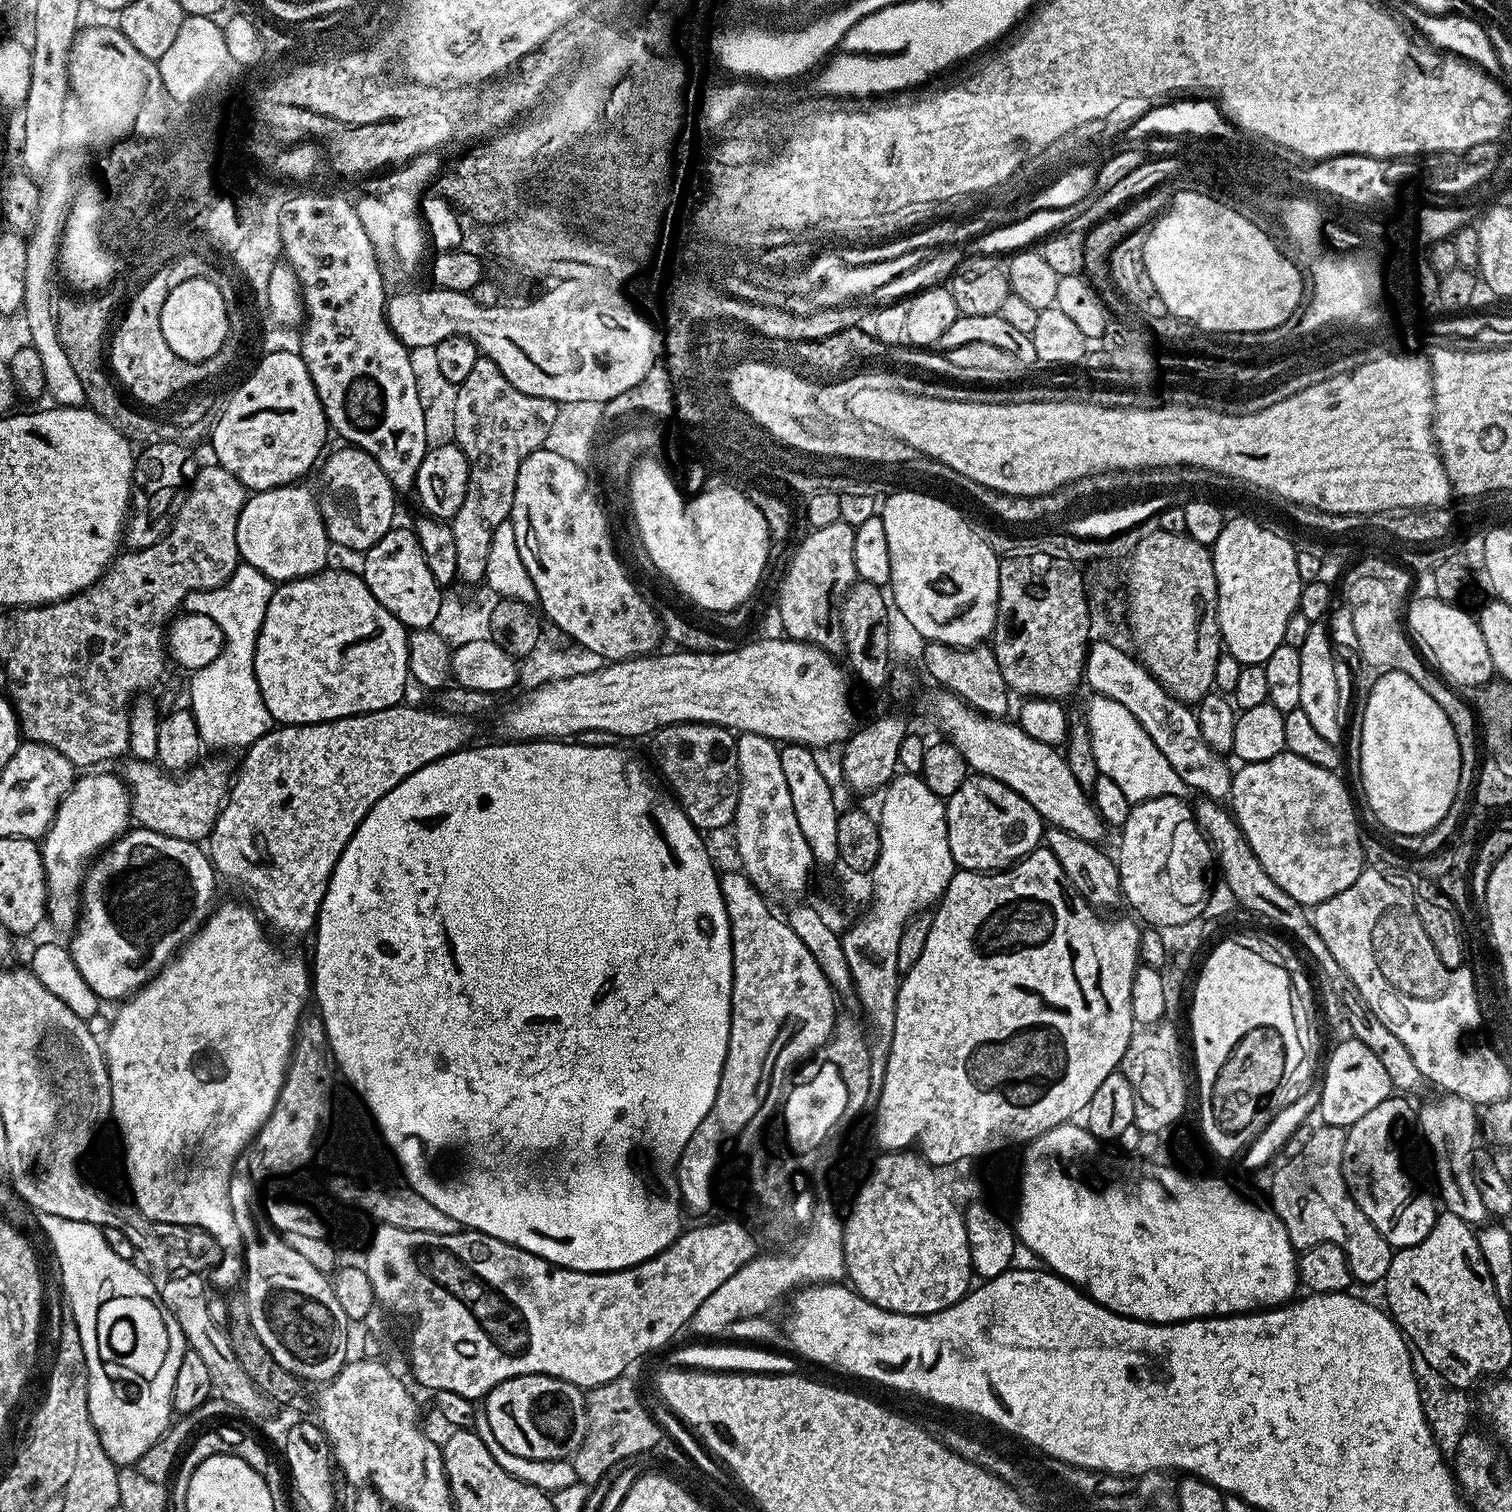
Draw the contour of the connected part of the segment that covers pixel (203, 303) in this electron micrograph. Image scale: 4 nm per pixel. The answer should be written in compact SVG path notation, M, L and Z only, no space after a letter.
M190 277L173 283L162 306L162 338L178 358L199 362L211 360L229 343L228 306L219 287L206 277Z

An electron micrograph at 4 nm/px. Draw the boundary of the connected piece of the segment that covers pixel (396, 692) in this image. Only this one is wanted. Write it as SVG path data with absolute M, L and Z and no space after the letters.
M325 567L323 572L315 572L313 576L303 576L300 580L285 580L273 587L270 606L266 606L266 618L262 618L262 630L258 634L258 642L254 650L254 674L258 678L258 686L262 690L262 702L266 702L266 710L270 710L273 721L277 725L285 724L321 724L324 720L337 720L343 716L357 716L363 712L386 710L401 703L405 699L404 687L410 684L408 674L408 634L403 622L394 618L374 594L370 594L370 586L366 586L363 575L359 571L347 572L344 568Z

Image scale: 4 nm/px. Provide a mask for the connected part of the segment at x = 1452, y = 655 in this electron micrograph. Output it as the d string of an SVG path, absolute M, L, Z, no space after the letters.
M1435 598L1414 600L1406 608L1406 628L1415 643L1426 653L1435 671L1460 690L1474 690L1493 679L1490 650L1486 650L1486 638L1482 638L1479 619L1473 613L1471 616L1463 612L1461 605L1456 602Z

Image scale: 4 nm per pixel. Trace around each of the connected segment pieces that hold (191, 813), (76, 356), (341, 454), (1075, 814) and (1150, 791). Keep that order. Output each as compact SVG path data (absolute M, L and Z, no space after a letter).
M128 758L123 764L122 779L132 801L131 819L139 827L170 838L207 841L218 814L228 801L230 772L228 776L226 761L204 758L196 767L179 774L165 772L159 764L150 760Z
M88 294L83 298L85 300L64 300L61 304L59 301L55 305L55 310L56 333L59 334L62 346L66 350L66 358L70 358L70 366L74 366L76 380L82 382L87 407L106 422L110 422L110 426L117 428L128 441L135 442L137 445L140 443L140 446L147 446L161 435L161 425L156 425L148 416L139 416L131 408L133 405L122 395L117 381L110 375L110 368L106 363L106 337L110 332L108 319L112 316L112 300L108 294Z
M340 446L337 452L329 451L323 461L318 487L318 503L329 541L341 544L352 552L363 554L372 548L394 527L398 493L382 474L382 466L361 448Z
M937 691L936 709L932 716L945 732L947 743L953 744L966 758L969 769L981 776L989 776L1014 790L1034 810L1041 820L1053 828L1061 828L1083 840L1100 842L1106 825L1100 819L1089 793L1070 774L1070 766L1053 745L1043 744L1021 730L1019 723L1008 718L984 716L960 700L953 692Z
M1096 694L1091 698L1093 700L1088 704L1086 723L1088 731L1092 734L1094 762L1100 775L1114 781L1132 804L1163 796L1183 797L1186 789L1182 778L1174 774L1174 766L1166 762L1162 750L1154 746L1154 738L1150 738L1146 730L1142 730L1138 718L1134 718L1134 714L1126 710L1126 706L1122 706L1109 696Z

